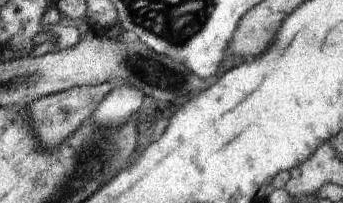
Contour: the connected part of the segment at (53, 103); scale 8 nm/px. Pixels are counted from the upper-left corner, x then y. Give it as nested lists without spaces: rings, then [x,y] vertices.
[[[105,82],[103,84],[73,87],[66,91],[44,96],[39,100],[34,100],[27,105],[27,114],[31,120],[31,128],[35,132],[35,138],[39,140],[39,146],[43,150],[51,149],[53,146],[59,146],[65,138],[69,138],[79,126],[83,125],[86,120],[95,112],[95,108],[107,98],[111,92],[113,84]]]

